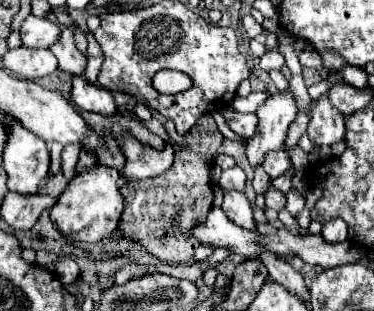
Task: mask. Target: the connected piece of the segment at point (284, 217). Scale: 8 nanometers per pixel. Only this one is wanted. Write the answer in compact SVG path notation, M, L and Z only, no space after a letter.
M282 208L282 210L278 212L278 220L280 220L284 226L288 226L290 230L296 230L298 234L308 234L308 232L304 232L304 230L300 230L300 228L296 226L296 220L294 220L294 216L288 212L288 208Z

